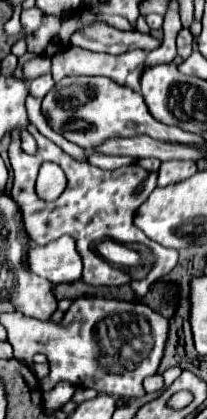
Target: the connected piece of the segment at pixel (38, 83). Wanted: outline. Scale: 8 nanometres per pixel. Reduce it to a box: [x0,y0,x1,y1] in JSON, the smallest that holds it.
[30,73,54,99]

